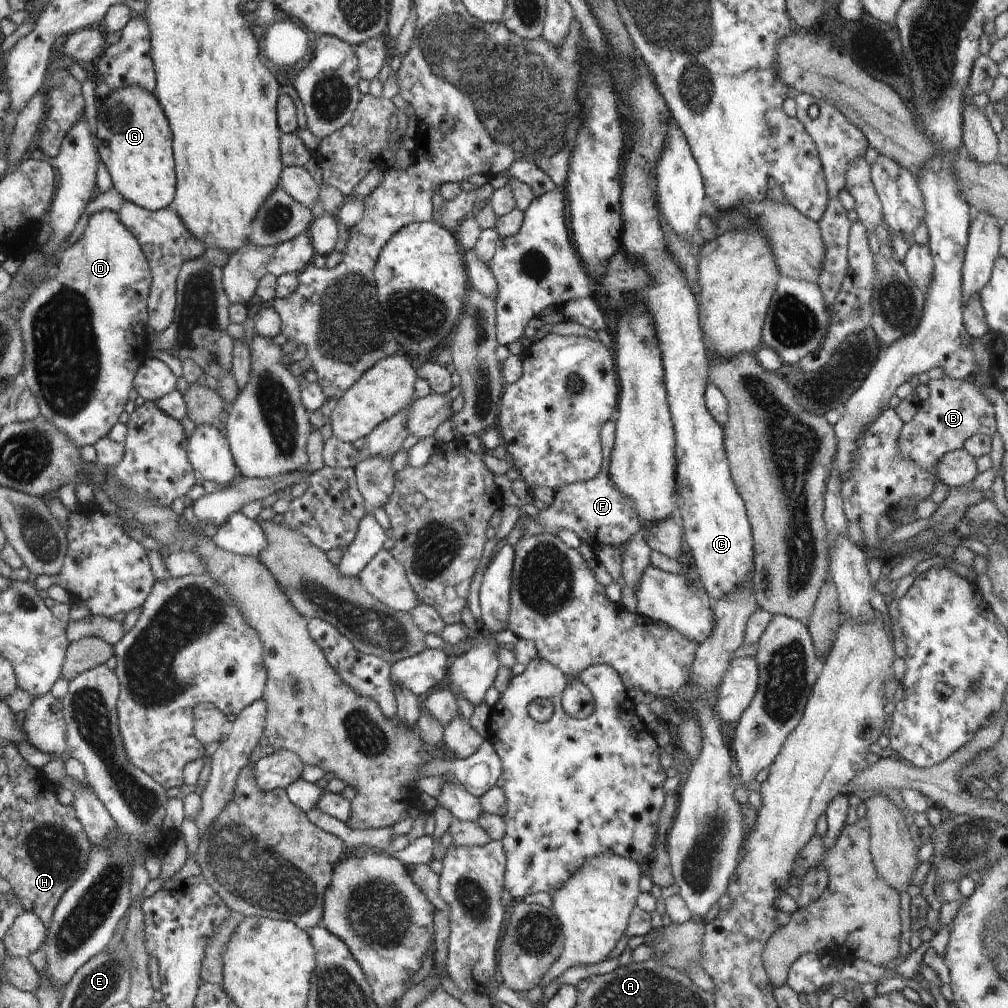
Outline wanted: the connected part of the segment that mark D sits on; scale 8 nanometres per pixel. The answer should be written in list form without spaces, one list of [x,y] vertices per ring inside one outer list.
[[[103,209],[89,216],[80,240],[61,254],[50,280],[32,291],[21,308],[18,320],[23,340],[20,384],[34,393],[40,416],[79,448],[86,444],[92,446],[107,437],[118,423],[119,414],[129,400],[133,378],[151,352],[145,331],[151,282],[149,264],[136,237],[122,224],[116,211]]]

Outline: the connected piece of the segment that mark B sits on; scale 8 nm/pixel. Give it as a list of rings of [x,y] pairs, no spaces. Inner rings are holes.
[[[972,295],[963,305],[963,323],[972,337],[972,348],[977,363],[979,374],[972,381],[963,381],[950,377],[930,379],[928,400],[918,400],[917,411],[909,423],[904,423],[899,434],[899,453],[903,457],[911,458],[917,467],[926,469],[935,475],[937,460],[947,452],[963,448],[968,438],[976,435],[994,436],[997,431],[995,406],[983,394],[981,388],[986,381],[990,381],[992,368],[991,356],[981,338],[988,334],[989,326],[986,324],[985,312],[981,305],[981,298]]]

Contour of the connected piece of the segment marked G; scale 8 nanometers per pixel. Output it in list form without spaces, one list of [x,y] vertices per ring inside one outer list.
[[[124,86],[101,97],[93,113],[97,116],[96,134],[100,140],[97,146],[99,160],[102,160],[108,169],[114,188],[126,201],[149,211],[170,207],[174,202],[177,187],[172,146],[173,134],[158,99],[145,88]]]

